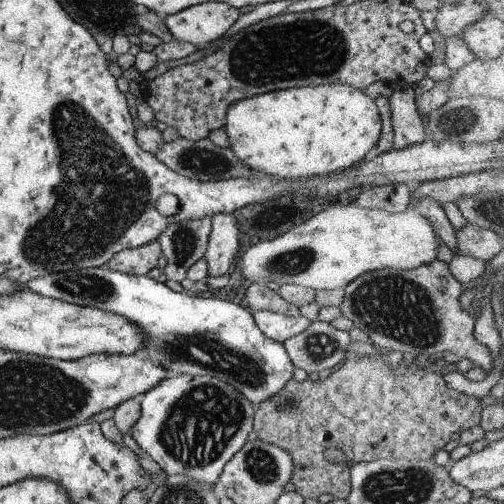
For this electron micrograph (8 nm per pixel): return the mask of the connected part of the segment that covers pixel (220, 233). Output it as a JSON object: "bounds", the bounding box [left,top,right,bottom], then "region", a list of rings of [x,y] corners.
{"bounds":[204,213,239,277],"region":[[[218,213],[210,218],[208,246],[204,253],[208,269],[206,277],[219,277],[227,272],[232,272],[229,266],[237,260],[237,254],[239,254],[239,228],[237,228],[233,218],[234,213]]]}

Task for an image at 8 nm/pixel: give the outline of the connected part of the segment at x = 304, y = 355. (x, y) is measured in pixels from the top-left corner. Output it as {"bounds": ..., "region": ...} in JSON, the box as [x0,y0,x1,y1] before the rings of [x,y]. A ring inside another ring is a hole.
{"bounds":[282,320,350,375],"region":[[[317,320],[304,332],[285,340],[282,346],[292,366],[309,375],[329,370],[345,359],[344,352],[350,341],[347,332]]]}

